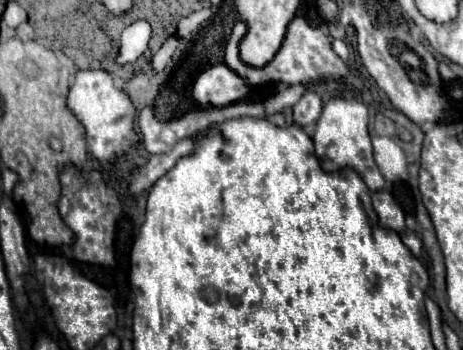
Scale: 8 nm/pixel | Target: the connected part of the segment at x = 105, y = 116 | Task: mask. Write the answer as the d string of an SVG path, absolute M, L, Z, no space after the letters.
M79 69L67 93L67 107L85 127L91 155L99 161L113 161L115 157L129 151L137 141L137 133L133 129L135 107L129 95L113 85L113 77L107 71Z

